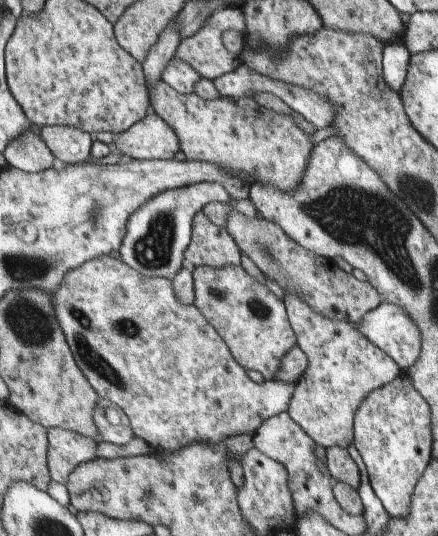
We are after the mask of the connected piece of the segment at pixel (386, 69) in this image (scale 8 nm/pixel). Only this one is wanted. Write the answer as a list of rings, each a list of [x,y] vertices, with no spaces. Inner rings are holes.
[[[388,42],[382,47],[383,76],[388,88],[399,91],[404,83],[409,54],[401,42]]]

